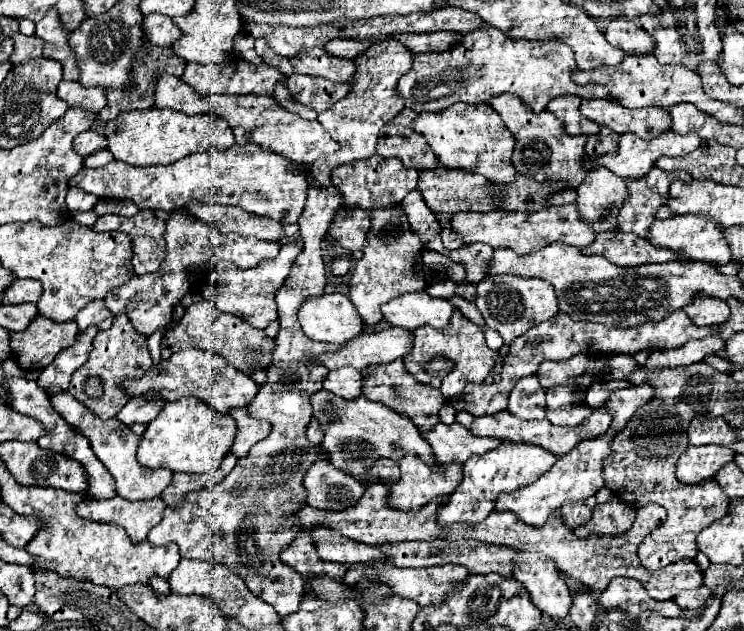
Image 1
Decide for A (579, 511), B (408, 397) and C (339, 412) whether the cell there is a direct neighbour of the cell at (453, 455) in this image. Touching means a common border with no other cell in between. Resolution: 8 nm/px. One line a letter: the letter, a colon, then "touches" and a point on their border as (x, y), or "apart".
A: apart
B: touches (430, 427)
C: touches (429, 446)

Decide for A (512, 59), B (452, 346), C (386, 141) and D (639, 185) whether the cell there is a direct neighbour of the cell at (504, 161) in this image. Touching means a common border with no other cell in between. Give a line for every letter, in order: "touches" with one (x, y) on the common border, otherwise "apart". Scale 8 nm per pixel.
A: touches (452, 104)
B: apart
C: touches (427, 143)
D: apart

